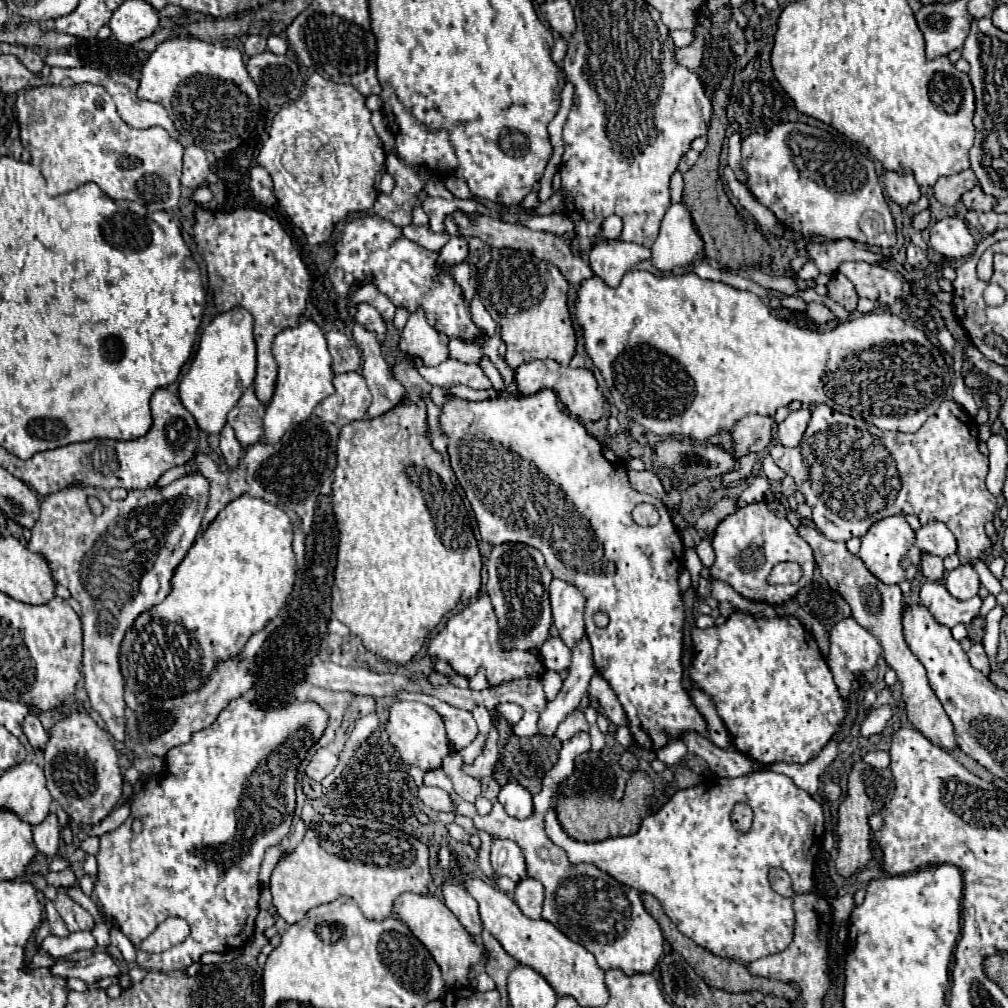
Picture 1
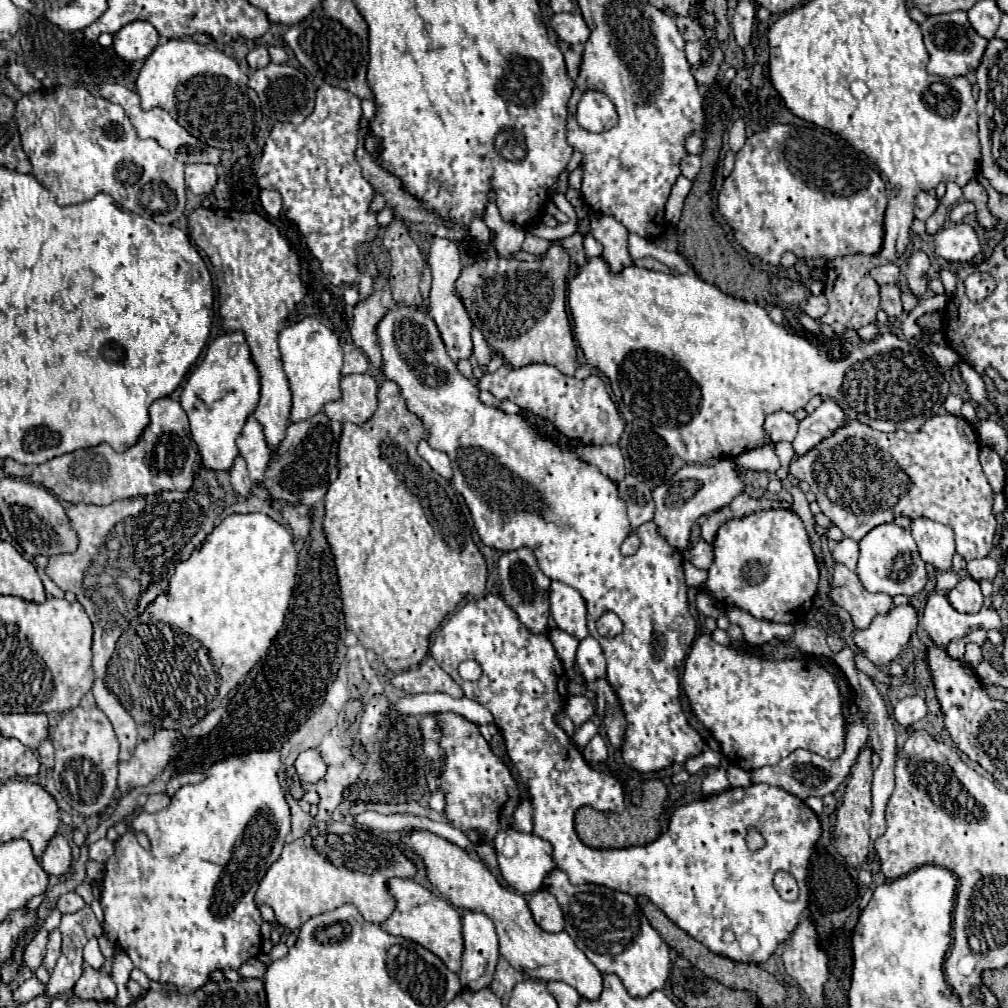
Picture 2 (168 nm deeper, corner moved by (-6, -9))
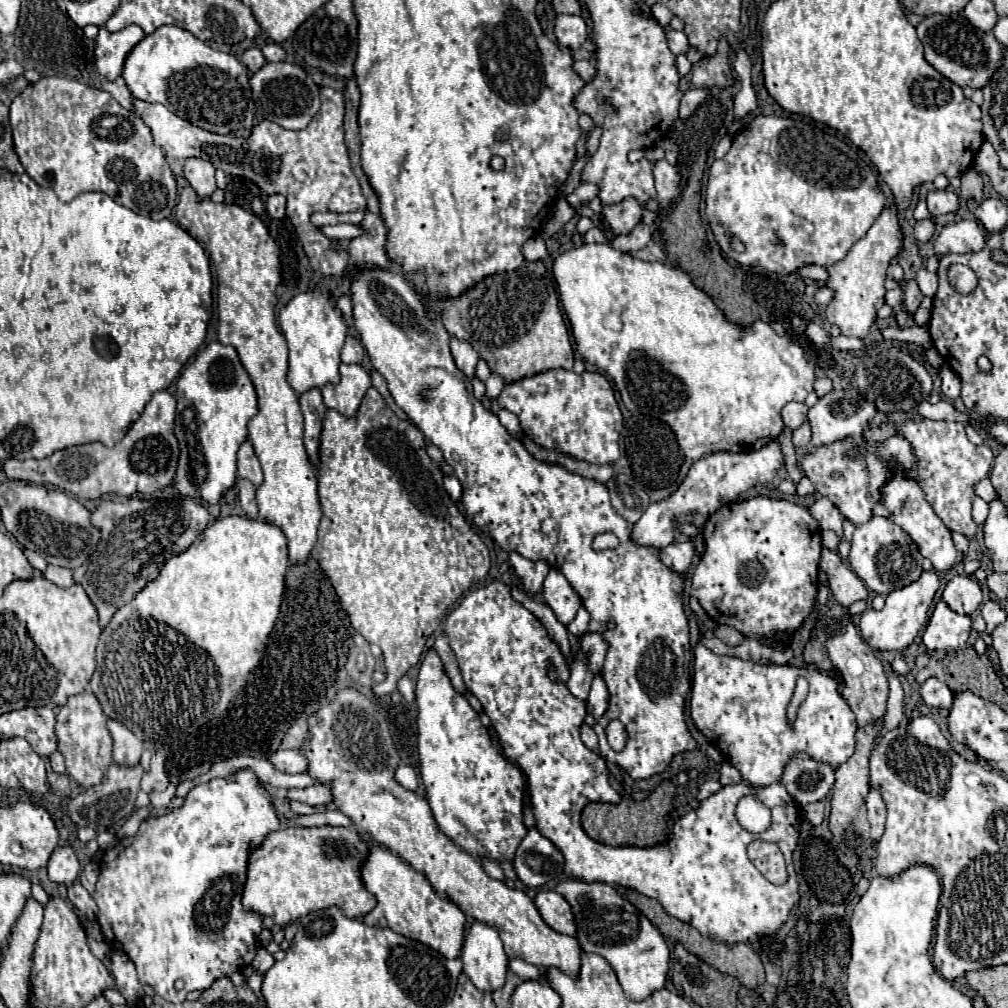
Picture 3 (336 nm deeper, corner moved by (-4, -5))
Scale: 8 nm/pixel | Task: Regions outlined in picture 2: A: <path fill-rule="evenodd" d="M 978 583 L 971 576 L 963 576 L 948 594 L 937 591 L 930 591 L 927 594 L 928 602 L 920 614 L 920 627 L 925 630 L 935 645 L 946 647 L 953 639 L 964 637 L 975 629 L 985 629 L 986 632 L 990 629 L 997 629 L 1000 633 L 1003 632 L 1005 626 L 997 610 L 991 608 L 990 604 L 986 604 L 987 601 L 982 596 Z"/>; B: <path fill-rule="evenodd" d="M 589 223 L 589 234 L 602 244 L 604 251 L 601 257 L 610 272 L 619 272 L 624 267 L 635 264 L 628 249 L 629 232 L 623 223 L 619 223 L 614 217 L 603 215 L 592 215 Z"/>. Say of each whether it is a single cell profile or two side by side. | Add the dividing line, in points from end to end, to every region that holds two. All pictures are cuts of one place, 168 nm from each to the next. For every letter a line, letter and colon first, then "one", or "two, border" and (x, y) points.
A: two, border (947, 594), (947, 600), (960, 612), (975, 612), (986, 604)
B: one

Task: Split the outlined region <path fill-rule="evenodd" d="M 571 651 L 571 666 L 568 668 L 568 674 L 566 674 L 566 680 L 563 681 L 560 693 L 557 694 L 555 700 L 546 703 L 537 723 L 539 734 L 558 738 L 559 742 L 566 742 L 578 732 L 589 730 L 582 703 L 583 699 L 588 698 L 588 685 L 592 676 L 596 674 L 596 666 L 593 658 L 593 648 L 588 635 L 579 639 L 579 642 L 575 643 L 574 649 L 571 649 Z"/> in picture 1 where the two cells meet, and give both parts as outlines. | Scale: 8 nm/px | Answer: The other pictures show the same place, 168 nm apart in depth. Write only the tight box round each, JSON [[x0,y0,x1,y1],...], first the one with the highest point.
[[537,635,596,737],[555,707,589,742]]

